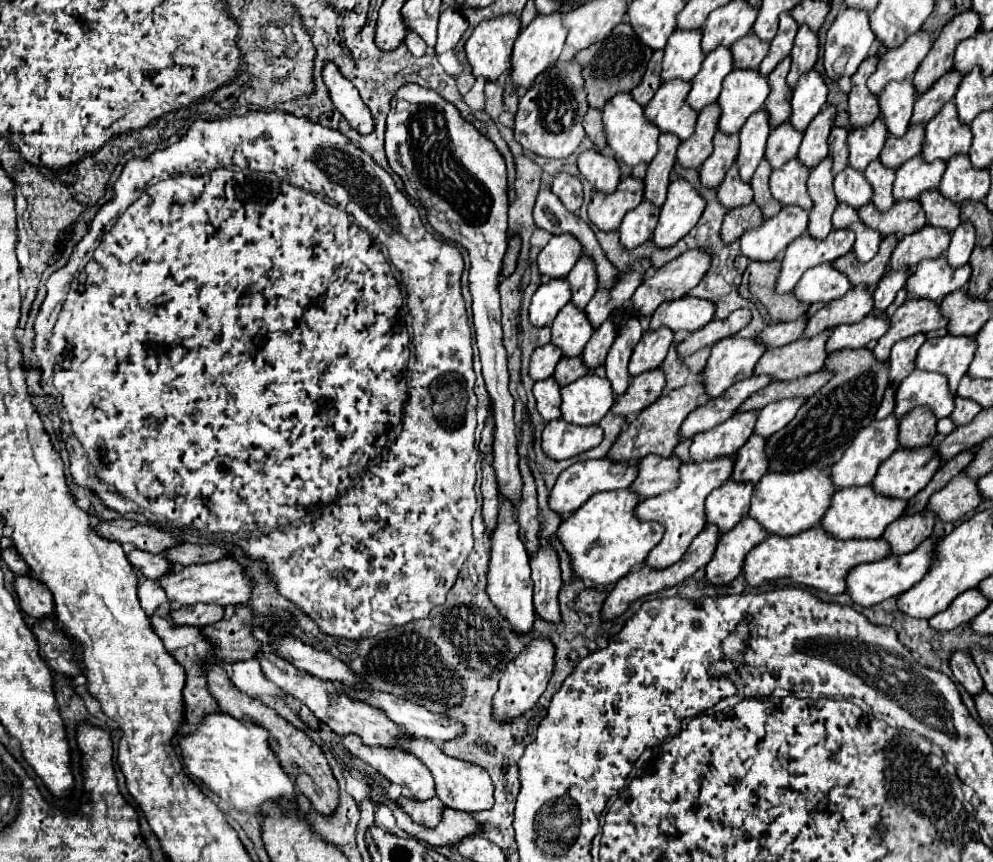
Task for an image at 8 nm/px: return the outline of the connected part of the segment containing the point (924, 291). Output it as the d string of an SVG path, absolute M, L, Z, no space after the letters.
M943 257L921 261L907 279L907 297L913 299L931 299L935 303L943 301L945 295L967 285L971 277L971 267L949 269Z

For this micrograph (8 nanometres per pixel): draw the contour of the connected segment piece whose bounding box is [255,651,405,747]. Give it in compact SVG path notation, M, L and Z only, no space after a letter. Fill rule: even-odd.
M259 651L259 655L255 657L265 673L265 677L269 681L273 681L279 689L283 689L287 695L303 701L321 721L325 721L335 733L339 735L347 735L347 733L355 733L363 739L363 743L367 745L383 745L383 747L395 747L395 739L399 735L403 735L405 731L395 725L393 721L387 719L387 715L383 711L373 709L367 703L361 701L353 701L349 699L341 687L337 687L333 681L325 681L325 679L315 679L313 675L295 669L289 661L281 659L279 655L275 655L273 651Z

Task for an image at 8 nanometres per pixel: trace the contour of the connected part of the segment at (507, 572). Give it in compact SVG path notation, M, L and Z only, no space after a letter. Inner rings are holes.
M501 501L499 523L491 535L491 551L489 551L489 571L487 571L487 593L493 599L493 605L501 615L505 615L513 633L527 635L535 623L533 609L533 581L529 571L529 555L517 535L517 523L513 517L513 507L509 501Z

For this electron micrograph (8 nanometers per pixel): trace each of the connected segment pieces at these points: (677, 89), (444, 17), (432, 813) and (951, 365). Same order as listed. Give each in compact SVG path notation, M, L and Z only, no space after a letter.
M665 81L655 97L645 105L645 119L659 127L663 133L673 133L681 141L689 139L695 131L697 121L697 113L685 103L689 89L691 83L687 81Z
M449 7L447 11L443 11L439 17L439 39L435 45L435 55L455 49L467 27L467 19L457 9Z
M399 797L397 805L401 807L401 811L405 811L405 815L409 815L415 823L421 823L425 827L437 827L437 823L441 821L441 811L443 811L443 803L433 797L429 801L413 801L413 799L405 799Z
M939 337L925 341L915 359L915 369L941 373L947 377L951 395L957 395L957 385L967 373L969 363L973 361L975 343L973 337Z

